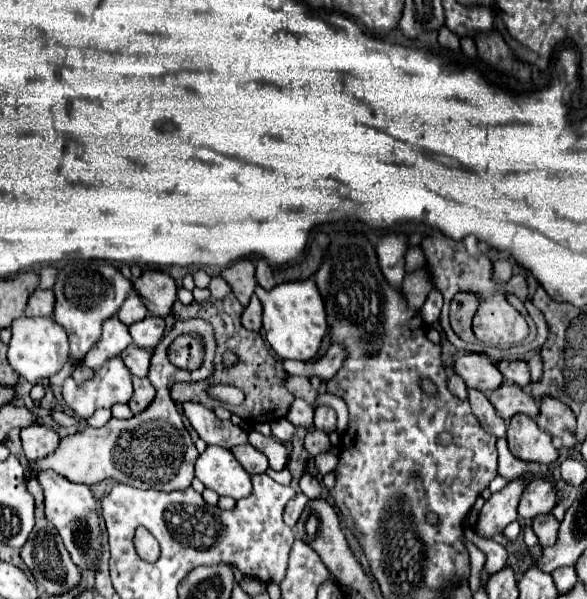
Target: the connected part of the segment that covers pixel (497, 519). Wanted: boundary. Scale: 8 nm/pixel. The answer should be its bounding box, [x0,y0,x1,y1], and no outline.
[474,479,526,539]

